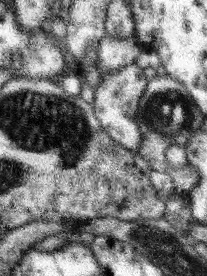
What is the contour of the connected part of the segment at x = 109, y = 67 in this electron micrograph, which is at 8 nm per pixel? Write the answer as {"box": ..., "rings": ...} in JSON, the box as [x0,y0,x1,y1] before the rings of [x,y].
{"box":[94,34,141,72],"rings":[[[106,34],[96,46],[98,59],[94,68],[100,72],[117,72],[124,66],[135,63],[141,49],[136,35],[131,38],[117,38]]]}

